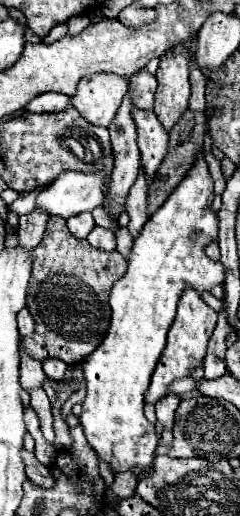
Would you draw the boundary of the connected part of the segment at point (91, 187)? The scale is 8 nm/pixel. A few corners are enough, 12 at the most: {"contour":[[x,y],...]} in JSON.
{"contour":[[61,173],[37,195],[49,217],[69,219],[103,201],[103,175]]}

